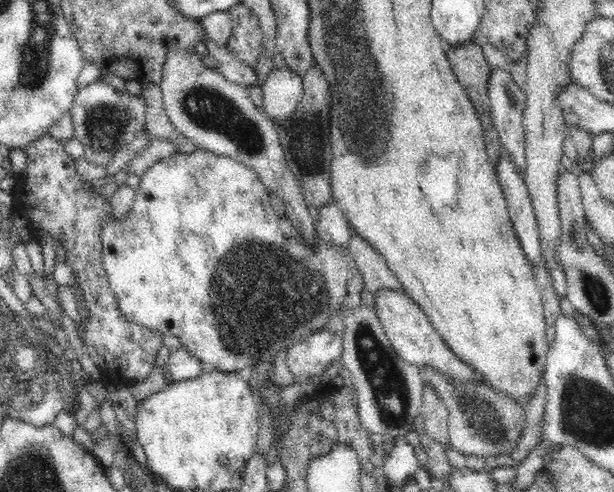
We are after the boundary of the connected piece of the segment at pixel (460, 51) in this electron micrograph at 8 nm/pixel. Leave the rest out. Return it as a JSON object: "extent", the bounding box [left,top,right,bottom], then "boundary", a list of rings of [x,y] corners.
{"extent":[446,39,503,165],"boundary":[[[466,39],[464,43],[446,45],[446,50],[451,65],[451,70],[458,78],[461,87],[466,91],[471,103],[475,105],[475,111],[477,112],[477,116],[481,122],[482,135],[485,140],[484,143],[488,158],[496,165],[496,163],[500,160],[503,146],[498,131],[493,125],[493,120],[491,117],[491,104],[489,101],[489,94],[487,93],[488,75],[490,75],[491,66],[484,57],[482,47],[474,44],[470,39]]]}

